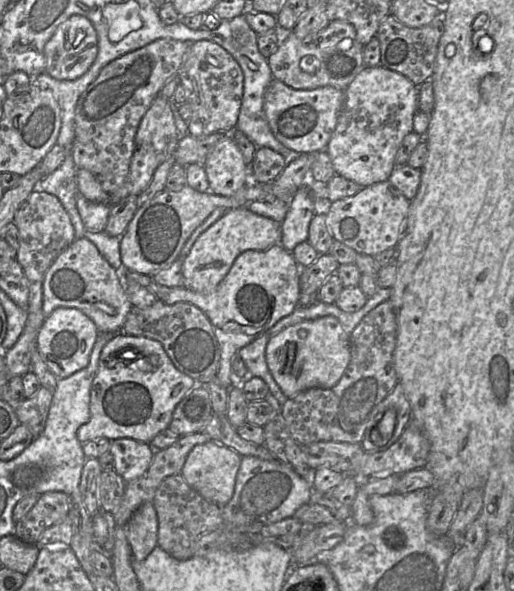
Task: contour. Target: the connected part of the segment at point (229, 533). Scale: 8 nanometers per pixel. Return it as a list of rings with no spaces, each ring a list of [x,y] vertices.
[[[182,473],[165,478],[158,487],[152,503],[158,518],[157,545],[178,560],[189,559],[208,548],[244,551],[262,544],[274,543],[283,549],[291,549],[304,527],[302,522],[292,517],[268,525],[226,524],[222,516],[222,506],[206,500],[192,489]]]

